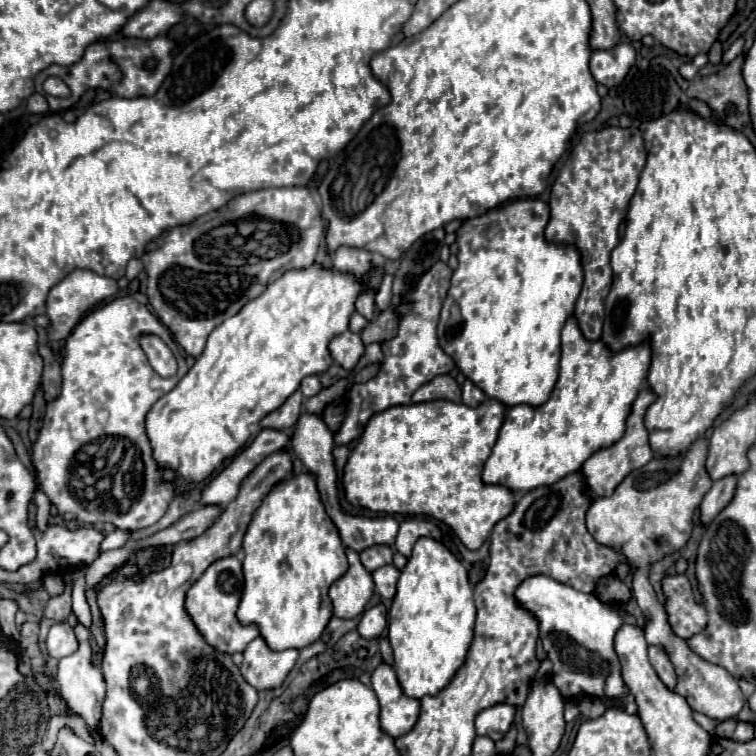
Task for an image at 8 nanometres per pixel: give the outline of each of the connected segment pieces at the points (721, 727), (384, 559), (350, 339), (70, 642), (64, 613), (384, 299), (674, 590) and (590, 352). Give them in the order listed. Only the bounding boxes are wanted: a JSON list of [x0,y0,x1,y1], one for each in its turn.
[[713,720,735,738],[361,544,395,572],[329,330,365,370],[45,622,77,658],[43,592,71,622],[375,273,393,311],[663,574,705,640],[483,316,651,492]]

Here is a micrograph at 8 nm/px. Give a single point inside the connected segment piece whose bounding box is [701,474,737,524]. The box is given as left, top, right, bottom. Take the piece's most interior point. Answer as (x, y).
(720, 495)

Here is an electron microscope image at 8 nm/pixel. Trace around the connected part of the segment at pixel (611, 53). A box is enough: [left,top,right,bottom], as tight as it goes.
[591,42,635,88]

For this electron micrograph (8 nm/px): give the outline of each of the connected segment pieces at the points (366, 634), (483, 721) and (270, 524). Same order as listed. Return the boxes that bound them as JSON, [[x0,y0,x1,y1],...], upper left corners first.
[[357,604,387,638],[475,704,515,742],[237,472,349,650]]

